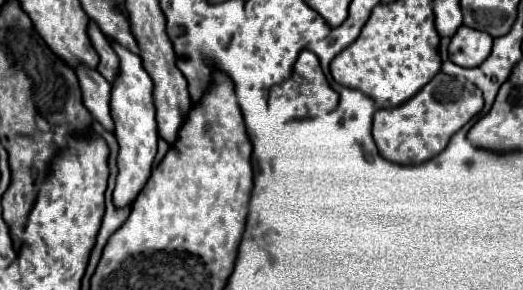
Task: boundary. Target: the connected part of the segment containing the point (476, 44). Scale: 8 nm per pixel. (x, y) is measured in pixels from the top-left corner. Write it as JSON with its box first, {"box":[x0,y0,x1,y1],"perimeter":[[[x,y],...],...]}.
{"box":[449,25,493,67],"perimeter":[[[461,25],[451,37],[449,59],[459,67],[479,67],[491,53],[493,39],[489,33]]]}

